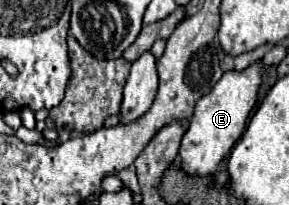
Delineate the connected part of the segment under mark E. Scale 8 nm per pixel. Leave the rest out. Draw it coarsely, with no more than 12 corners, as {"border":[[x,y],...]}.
{"border":[[264,62],[224,72],[196,102],[184,172],[218,168],[258,102]]}

